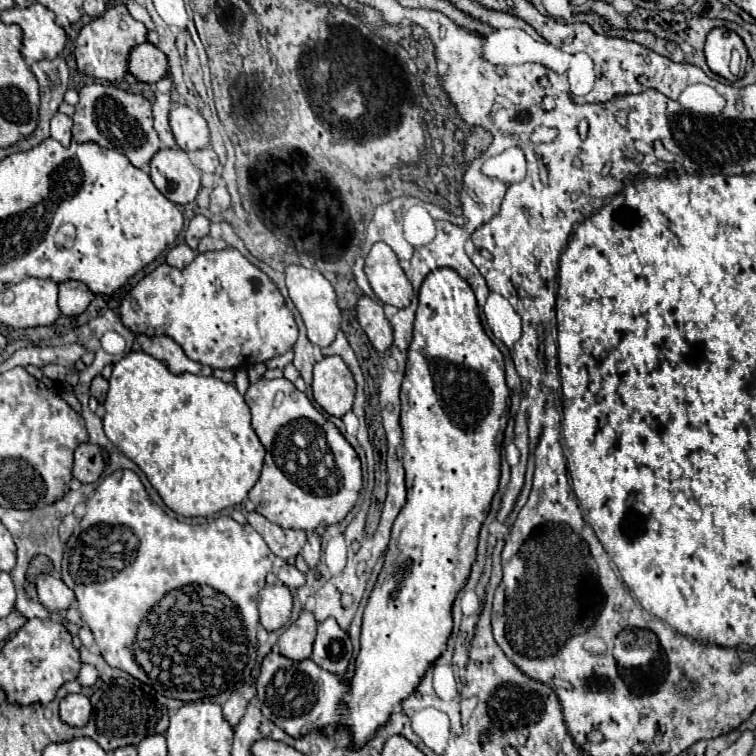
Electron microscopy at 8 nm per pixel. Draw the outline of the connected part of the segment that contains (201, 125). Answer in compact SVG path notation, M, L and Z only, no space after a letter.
M174 105L170 109L170 127L174 133L174 139L180 149L196 151L210 143L208 125L198 109L188 105Z

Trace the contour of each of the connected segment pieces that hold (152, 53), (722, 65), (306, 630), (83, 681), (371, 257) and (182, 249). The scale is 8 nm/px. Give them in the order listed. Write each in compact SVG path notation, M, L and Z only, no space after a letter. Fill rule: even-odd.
M152 43L136 45L128 55L128 71L144 83L156 83L166 75L166 55Z
M718 27L718 29L712 29L710 35L706 37L706 49L704 49L706 63L712 69L712 73L716 73L716 75L720 75L720 77L724 77L728 81L738 79L728 69L732 49L736 49L742 55L742 67L744 67L746 61L748 61L748 53L746 53L746 47L744 47L742 39L734 31Z
M302 611L300 617L278 637L280 653L292 661L308 659L316 637L316 619L310 611Z
M82 665L80 675L78 675L78 683L80 683L82 687L90 687L90 685L94 685L96 681L98 681L98 671L96 671L96 667L92 667L92 665Z
M376 243L366 255L364 271L374 295L394 307L408 307L408 279L394 255L394 251L386 243Z
M182 243L182 245L176 245L174 249L168 251L168 255L166 255L166 263L168 263L170 267L184 269L194 257L196 257L196 251L192 251L188 245Z

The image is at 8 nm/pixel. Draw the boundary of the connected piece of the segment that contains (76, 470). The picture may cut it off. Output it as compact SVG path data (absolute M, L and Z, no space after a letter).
M80 443L74 451L74 465L72 475L80 483L94 483L104 469L104 457L98 445L94 443Z

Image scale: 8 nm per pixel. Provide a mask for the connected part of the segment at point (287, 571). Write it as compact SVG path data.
M282 563L278 569L276 569L276 577L288 587L288 589L298 589L300 585L304 585L304 573L300 573L294 565L288 565L288 563Z

